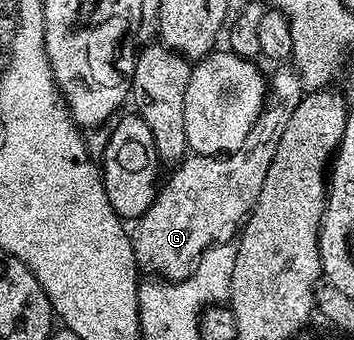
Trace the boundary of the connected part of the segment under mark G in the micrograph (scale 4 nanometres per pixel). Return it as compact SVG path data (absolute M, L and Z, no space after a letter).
M294 70L279 71L269 79L269 98L263 112L257 117L249 137L241 145L227 155L197 155L186 156L172 171L173 175L162 184L151 203L150 209L136 220L131 233L132 245L137 266L142 272L153 273L155 277L168 282L179 282L187 279L194 271L200 256L210 247L234 240L242 223L250 214L256 203L257 195L264 184L265 175L269 171L270 162L277 153L281 133L285 133L285 125L289 125L289 117L293 117L293 109L303 100L305 88Z

